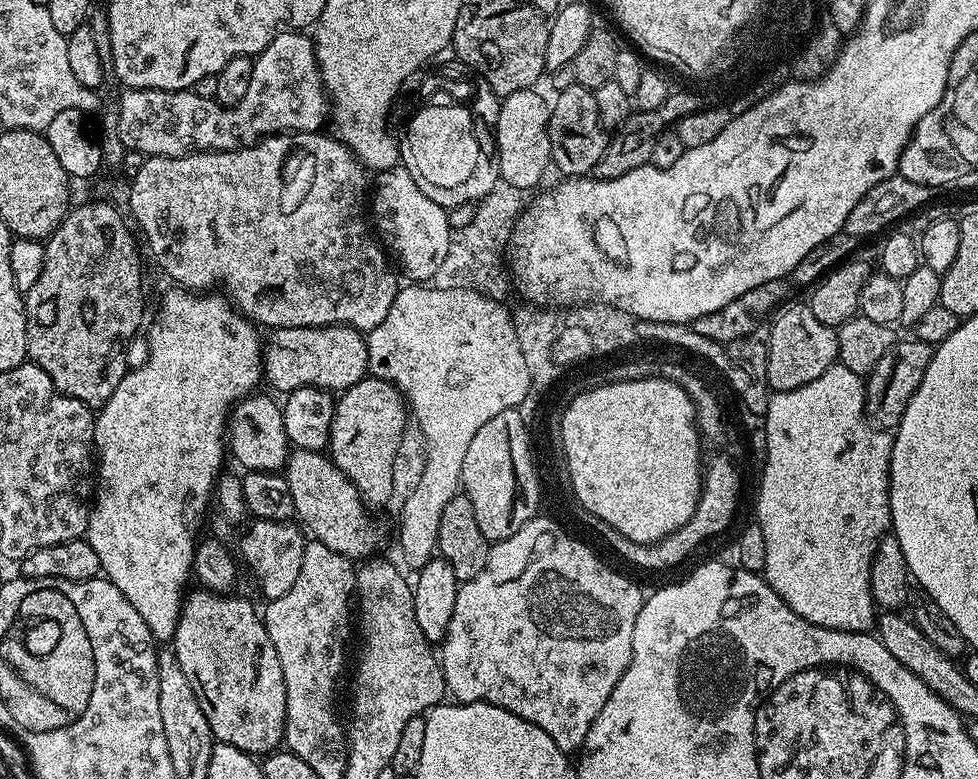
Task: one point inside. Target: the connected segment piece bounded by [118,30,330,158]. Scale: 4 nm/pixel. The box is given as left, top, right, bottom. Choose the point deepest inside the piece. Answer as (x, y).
(286, 94)

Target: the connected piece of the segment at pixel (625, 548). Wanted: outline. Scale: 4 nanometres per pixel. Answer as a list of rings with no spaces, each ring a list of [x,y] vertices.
[[[717,455],[712,465],[707,465],[700,485],[700,497],[696,503],[694,514],[690,514],[690,522],[679,528],[674,534],[662,538],[657,544],[639,544],[627,540],[618,530],[605,527],[604,540],[624,560],[629,560],[636,568],[653,568],[656,572],[664,572],[667,568],[676,568],[699,544],[715,538],[732,524],[736,516],[736,507],[740,504],[740,476],[737,465],[726,462],[722,455]]]

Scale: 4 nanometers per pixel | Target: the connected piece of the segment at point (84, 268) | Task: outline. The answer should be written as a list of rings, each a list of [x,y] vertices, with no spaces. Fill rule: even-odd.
[[[109,202],[102,204],[80,204],[71,209],[64,221],[53,230],[51,236],[47,237],[44,244],[44,265],[42,266],[42,274],[38,274],[38,282],[34,282],[34,286],[30,286],[30,290],[24,296],[24,309],[26,310],[26,334],[28,335],[28,360],[38,365],[42,370],[46,370],[46,374],[50,378],[50,382],[54,382],[54,386],[64,396],[74,398],[78,402],[82,402],[87,408],[99,410],[110,398],[110,394],[114,394],[114,390],[118,390],[118,382],[122,382],[122,378],[130,370],[128,364],[128,356],[124,353],[124,343],[135,334],[140,328],[140,319],[144,316],[144,272],[140,269],[140,248],[136,245],[137,237],[134,235],[133,229],[128,227],[124,218],[119,217],[114,206]]]

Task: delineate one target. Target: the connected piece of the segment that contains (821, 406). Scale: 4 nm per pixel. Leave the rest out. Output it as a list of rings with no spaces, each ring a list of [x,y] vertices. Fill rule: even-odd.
[[[839,362],[826,370],[826,374],[814,378],[814,382],[806,382],[806,386],[798,386],[796,390],[786,390],[769,395],[768,411],[762,417],[764,423],[764,448],[768,453],[764,456],[764,473],[760,476],[760,493],[756,496],[755,523],[760,525],[762,538],[766,538],[766,566],[762,573],[768,584],[780,595],[806,622],[814,622],[814,626],[822,626],[830,630],[843,632],[871,633],[877,621],[878,609],[872,602],[870,590],[870,566],[876,553],[878,542],[889,535],[892,526],[890,514],[890,494],[888,493],[888,471],[890,470],[890,454],[892,453],[893,433],[873,426],[864,415],[864,386],[861,373],[851,372],[845,364]]]

